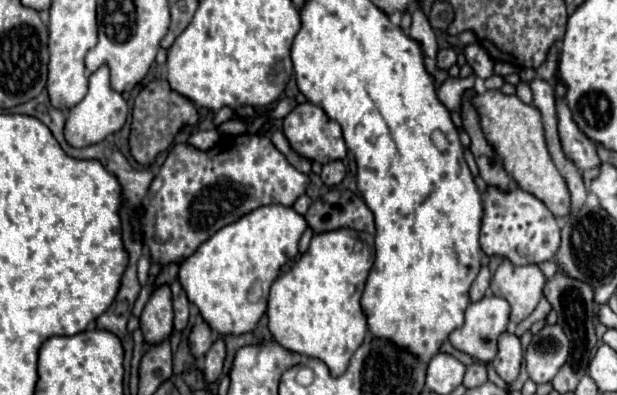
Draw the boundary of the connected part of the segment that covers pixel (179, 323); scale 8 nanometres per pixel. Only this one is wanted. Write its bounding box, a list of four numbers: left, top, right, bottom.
[172,278,188,332]

